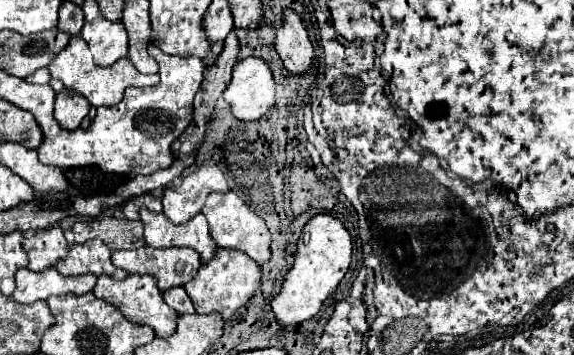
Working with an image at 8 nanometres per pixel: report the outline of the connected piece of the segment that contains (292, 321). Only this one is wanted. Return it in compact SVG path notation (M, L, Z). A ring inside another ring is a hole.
M315 215L303 229L297 243L297 255L291 271L283 281L281 293L271 301L273 313L281 325L299 325L317 315L327 297L331 297L351 265L351 235L333 215Z

